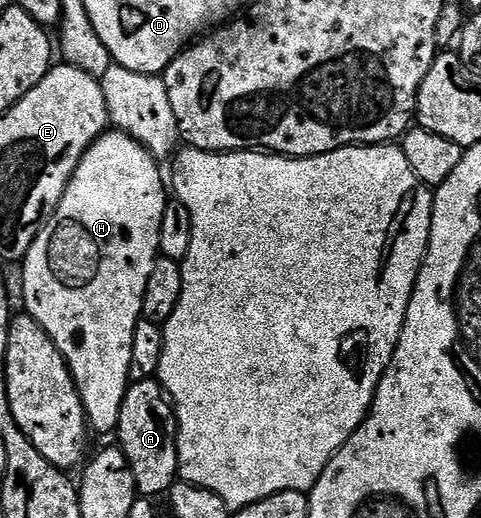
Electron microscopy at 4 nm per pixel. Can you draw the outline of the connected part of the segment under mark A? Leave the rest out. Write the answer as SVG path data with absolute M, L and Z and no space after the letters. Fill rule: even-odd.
M158 379L136 380L128 387L121 402L121 418L117 429L118 447L123 449L133 470L135 491L143 498L156 498L170 493L179 475L179 455L175 436L179 423L175 421L175 406Z

